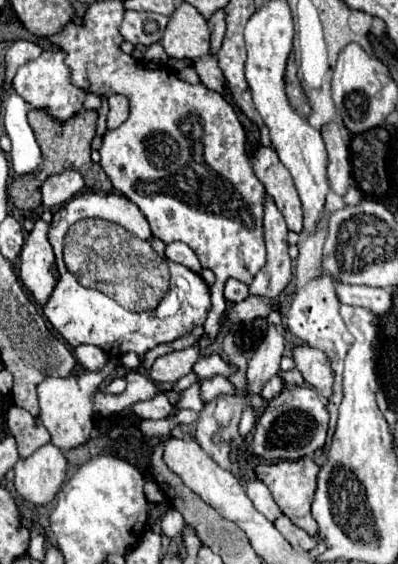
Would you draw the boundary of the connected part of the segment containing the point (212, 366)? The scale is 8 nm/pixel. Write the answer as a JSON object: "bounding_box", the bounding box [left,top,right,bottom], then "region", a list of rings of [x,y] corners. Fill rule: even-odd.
{"bounding_box":[193,353,229,381],"region":[[[213,353],[211,357],[201,357],[193,369],[195,369],[199,381],[213,377],[213,375],[229,375],[229,365],[217,353]]]}

